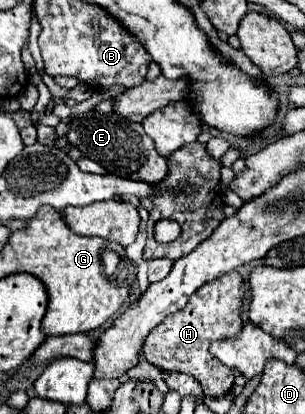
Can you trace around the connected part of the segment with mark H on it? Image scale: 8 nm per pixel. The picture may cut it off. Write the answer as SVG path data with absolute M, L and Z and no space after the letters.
M230 271L204 287L200 287L194 295L190 295L186 307L180 311L168 315L146 339L144 343L144 355L150 363L166 369L166 371L178 371L192 375L206 397L220 397L232 391L234 385L234 373L224 367L216 357L210 355L210 345L214 341L230 339L242 329L240 319L240 293L242 277L236 271Z

